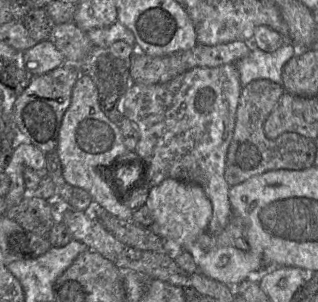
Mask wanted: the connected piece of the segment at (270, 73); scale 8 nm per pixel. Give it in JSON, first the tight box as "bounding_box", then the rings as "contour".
{"bounding_box":[235,42,299,87],"contour":[[[286,42],[274,52],[265,52],[252,44],[249,55],[235,64],[242,87],[258,79],[268,79],[283,86],[282,70],[299,49],[291,42]]]}

